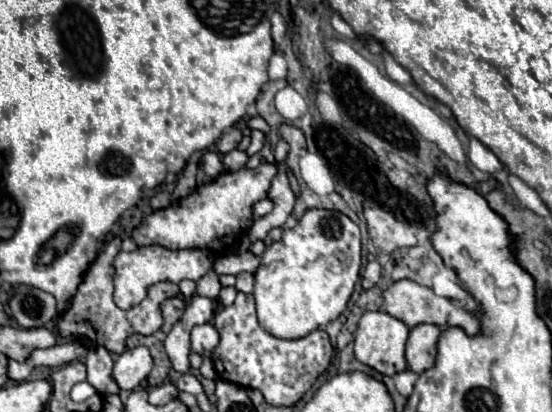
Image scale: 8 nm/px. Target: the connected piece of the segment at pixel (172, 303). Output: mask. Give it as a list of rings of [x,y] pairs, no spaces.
[[[168,298],[164,304],[162,304],[162,314],[164,314],[164,326],[162,326],[162,332],[168,334],[170,328],[182,318],[182,312],[186,310],[186,302],[182,298]]]

